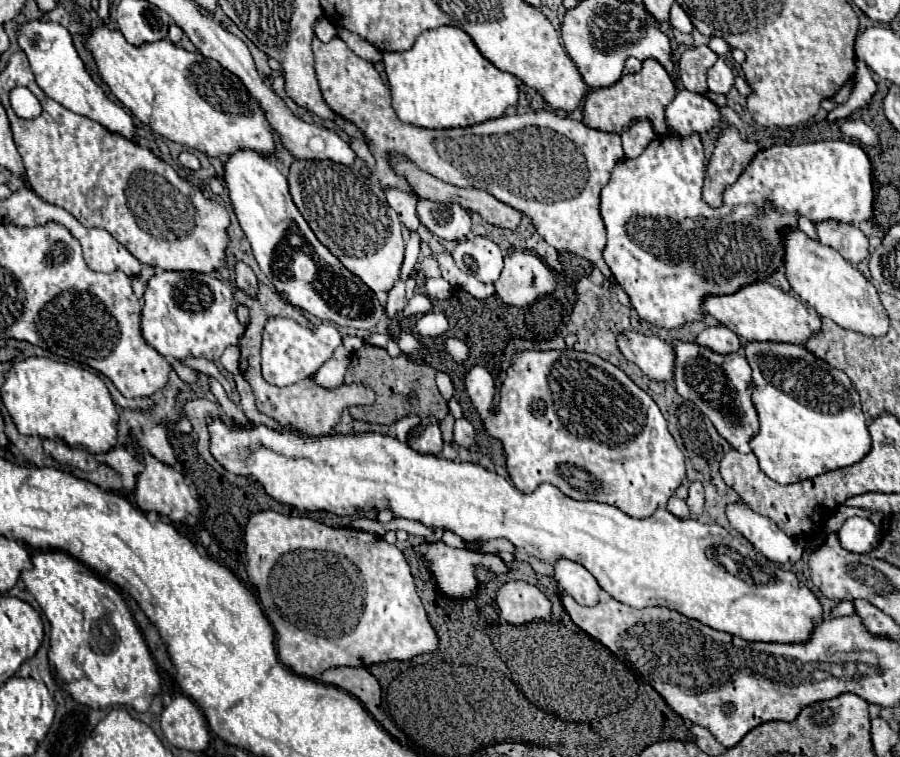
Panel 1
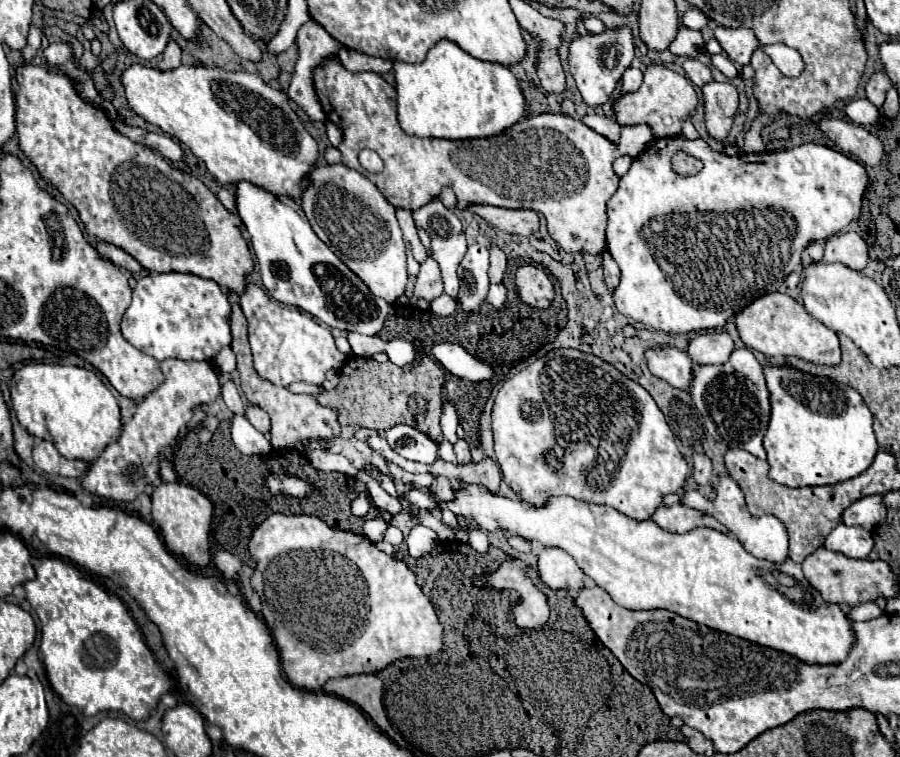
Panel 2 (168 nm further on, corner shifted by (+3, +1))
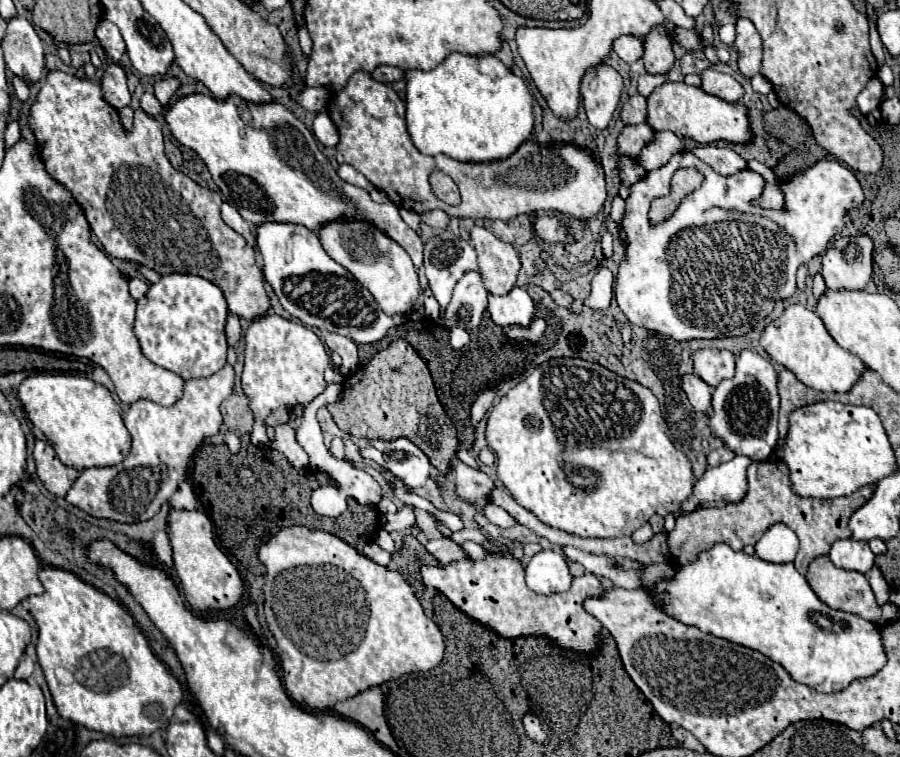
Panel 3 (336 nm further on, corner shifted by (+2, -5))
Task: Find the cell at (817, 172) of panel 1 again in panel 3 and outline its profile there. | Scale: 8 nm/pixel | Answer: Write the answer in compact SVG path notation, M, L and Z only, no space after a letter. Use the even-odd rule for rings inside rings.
M682 151L682 153L680 153L680 155L674 155L674 157L672 157L672 159L670 159L670 161L668 161L668 163L666 163L666 165L664 165L664 167L660 167L660 169L656 169L656 171L650 171L650 173L648 173L648 175L646 175L646 177L644 177L644 179L640 179L640 181L638 181L638 183L634 183L634 185L632 185L632 193L630 193L630 197L628 197L628 201L626 201L626 215L624 215L624 221L622 221L622 227L624 227L624 231L626 231L626 235L628 235L628 247L626 247L626 251L624 251L624 261L622 261L622 265L620 265L620 271L618 271L618 279L616 279L616 301L618 301L618 305L620 305L620 309L622 309L622 311L624 311L624 315L626 315L626 317L628 317L628 321L630 321L630 323L632 323L632 325L640 325L640 327L646 327L646 329L652 329L652 331L658 331L658 333L662 333L662 335L668 335L668 337L674 337L674 339L676 339L676 341L686 341L686 339L714 339L714 337L724 337L724 335L726 335L726 337L740 337L740 335L746 335L746 333L748 333L748 331L752 331L752 329L754 329L754 327L756 327L756 325L758 325L758 323L760 323L760 321L764 321L764 319L766 319L766 317L768 317L768 315L770 315L770 313L772 313L772 309L774 309L774 305L776 305L776 301L784 301L784 299L788 299L788 297L792 297L792 295L794 295L794 291L796 291L796 265L802 265L802 263L808 263L808 261L810 261L810 259L812 259L812 257L814 257L814 255L818 255L818 253L822 253L822 251L824 251L824 249L826 249L826 247L828 247L828 243L830 243L830 241L832 241L832 237L834 237L834 235L838 235L838 233L840 233L840 231L842 231L842 229L844 229L844 215L846 215L846 213L848 213L848 211L850 211L850 209L854 209L854 207L858 207L858 205L860 205L860 203L862 203L862 201L864 201L864 193L862 193L862 187L860 187L860 183L858 183L858 179L856 179L856 177L854 177L854 175L852 175L852 173L850 173L850 169L846 169L846 167L842 167L842 165L838 165L838 163L836 163L836 161L826 161L826 159L822 159L822 161L818 161L818 163L816 163L816 165L814 165L814 167L808 167L808 169L806 169L806 171L804 171L804 173L800 173L800 175L796 175L796 177L794 177L794 179L792 179L792 181L788 181L788 183L786 183L786 181L784 181L784 183L780 183L780 187L782 187L782 191L784 191L784 195L786 195L786 209L784 209L784 211L764 211L764 215L772 215L772 219L774 219L774 221L770 221L770 219L768 219L768 217L764 217L764 215L758 215L758 213L754 213L754 211L758 211L758 207L752 207L752 205L750 205L750 201L752 201L752 199L758 199L758 197L760 197L760 191L762 191L762 187L764 187L764 179L760 179L760 175L756 175L756 173L754 173L754 171L748 171L748 169L744 169L744 171L740 171L740 173L736 173L736 175L732 175L732 177L722 177L722 175L716 175L716 171L712 171L712 167L708 167L708 165L706 165L706 163L704 163L704 161L700 161L700 159L698 159L698 157L696 157L696 155L694 155L694 153L690 153L690 151ZM682 167L694 167L694 169L698 169L698 171L700 171L700 173L702 173L702 175L704 175L704 181L702 181L702 185L700 185L700 187L698 187L698 189L694 189L694 191L692 191L692 193L688 193L688 195L686 195L686 197L684 197L684 199L682 199L682 203L680 203L680 207L678 207L678 211L676 211L676 215L674 215L674 217L670 217L670 219L668 219L668 221L664 221L664 223L662 223L662 225L656 225L656 227L652 227L652 225L650 225L650 221L648 221L648 209L650 209L650 203L652 203L652 199L656 199L656 197L662 197L662 195L668 195L668 193L670 193L670 181L672 181L672 175L674 175L674 171L678 171L678 169L682 169ZM796 187L798 187L798 189L796 189ZM800 191L802 191L802 193L800 193ZM712 207L714 207L714 209L712 209ZM802 207L804 207L804 209L802 209ZM708 209L712 209L712 211L708 211ZM720 209L726 209L726 211L720 211ZM702 213L704 213L704 227L702 227L702 225L700 225L700 215L702 215ZM736 213L744 213L744 215L736 215ZM798 213L802 213L802 217L798 217ZM802 219L804 219L804 227L802 227ZM694 227L702 227L702 229L696 229L696 231L686 231L686 229L694 229ZM794 229L798 229L798 233L796 233L796 235L794 235ZM680 231L682 231L682 233L680 233ZM784 231L786 231L786 233L788 233L788 235L790 235L790 237L788 237L788 235L786 235L786 233L784 233ZM678 235L680 235L680 239L676 239L676 237L678 237ZM792 237L794 237L794 241L792 241ZM784 271L788 271L788 273L784 273ZM756 305L758 305L758 317L756 317Z

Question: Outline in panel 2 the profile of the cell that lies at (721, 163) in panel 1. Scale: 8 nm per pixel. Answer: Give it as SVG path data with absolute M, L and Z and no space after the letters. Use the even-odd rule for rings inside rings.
M709 83L703 87L705 127L713 139L723 145L725 155L739 155L743 149L735 143L727 143L727 135L737 113L737 89L731 83Z

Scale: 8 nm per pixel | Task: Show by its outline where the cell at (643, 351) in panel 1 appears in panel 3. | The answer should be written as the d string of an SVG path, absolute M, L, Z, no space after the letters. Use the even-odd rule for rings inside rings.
M696 373L682 377L682 389L688 395L692 407L700 413L708 413L712 407L712 387L704 383Z

